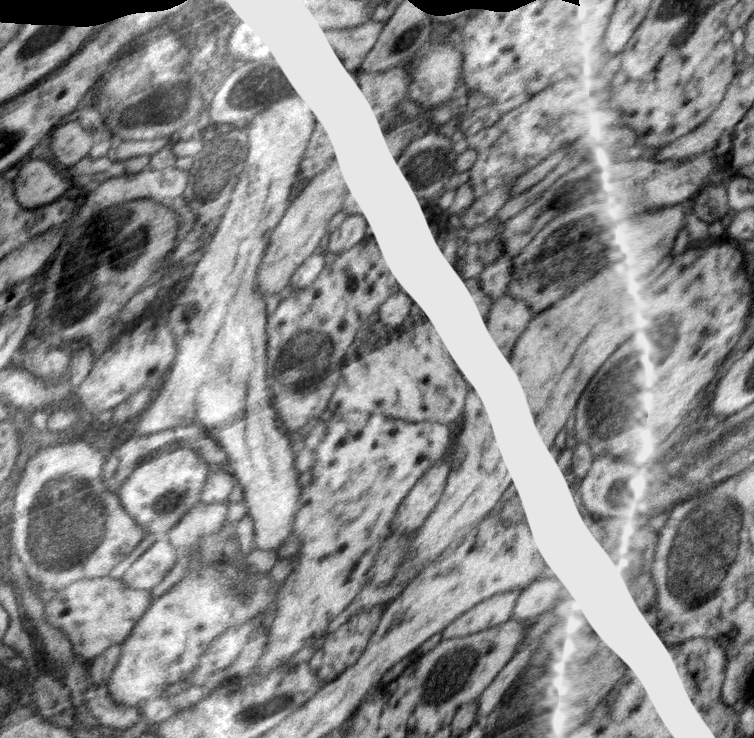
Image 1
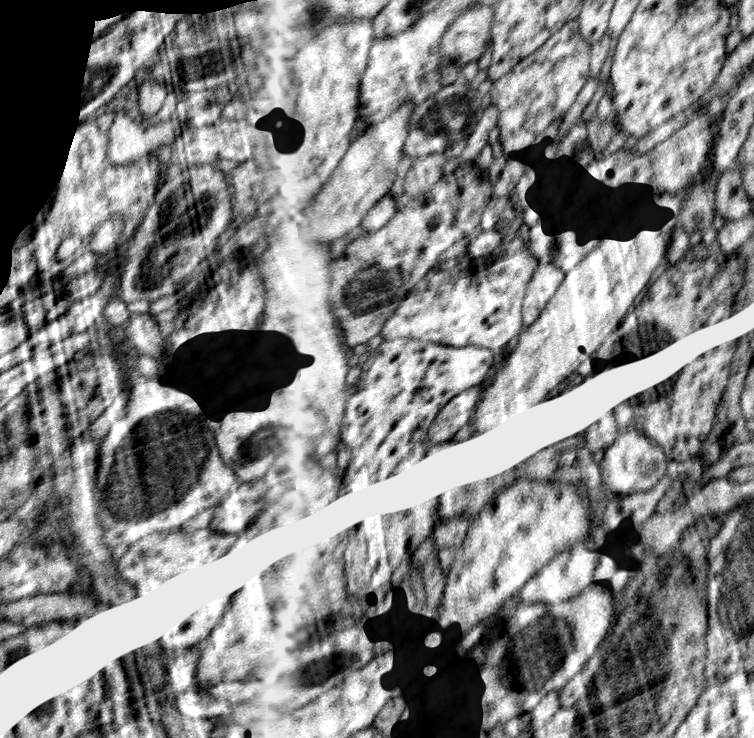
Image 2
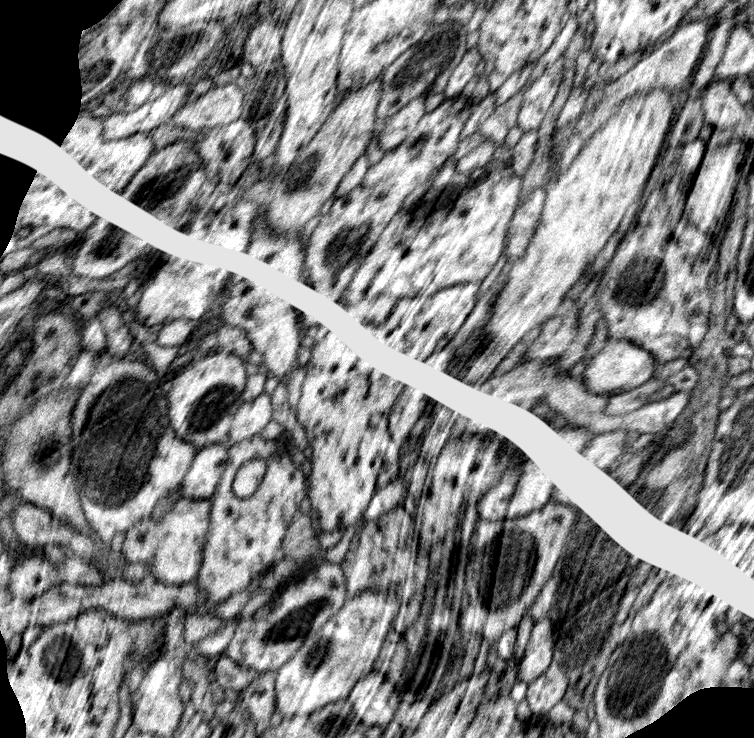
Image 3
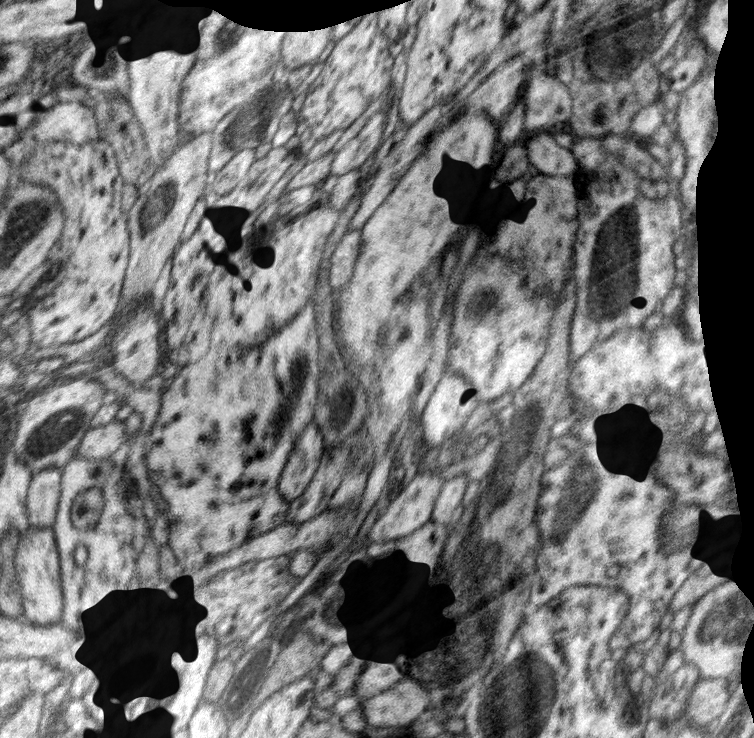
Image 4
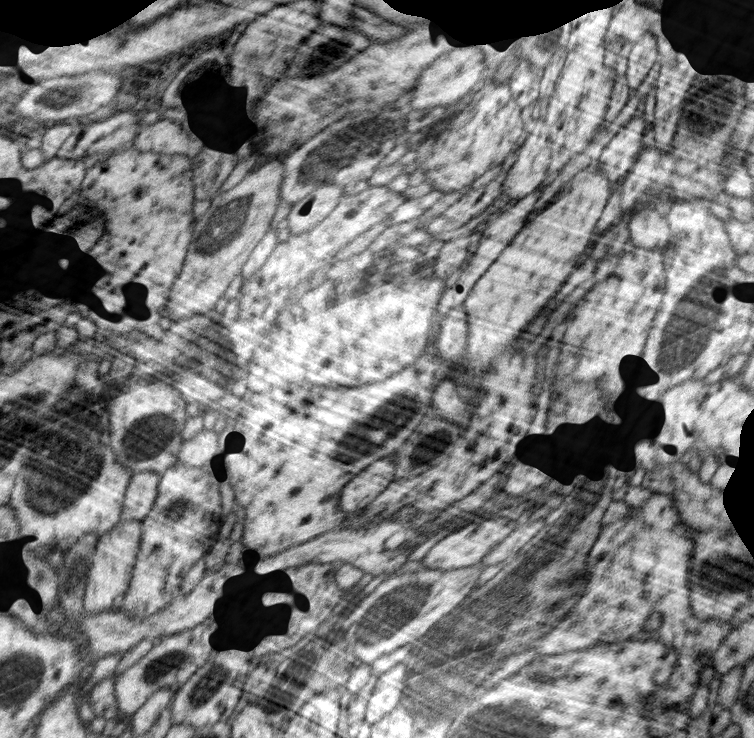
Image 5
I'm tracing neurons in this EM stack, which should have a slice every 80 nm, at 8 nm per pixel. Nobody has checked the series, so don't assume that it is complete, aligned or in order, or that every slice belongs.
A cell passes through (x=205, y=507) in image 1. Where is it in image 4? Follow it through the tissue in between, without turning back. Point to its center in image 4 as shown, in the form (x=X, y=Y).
(x=100, y=442)

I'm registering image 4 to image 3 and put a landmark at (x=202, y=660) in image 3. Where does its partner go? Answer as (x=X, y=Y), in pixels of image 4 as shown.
(x=61, y=706)

